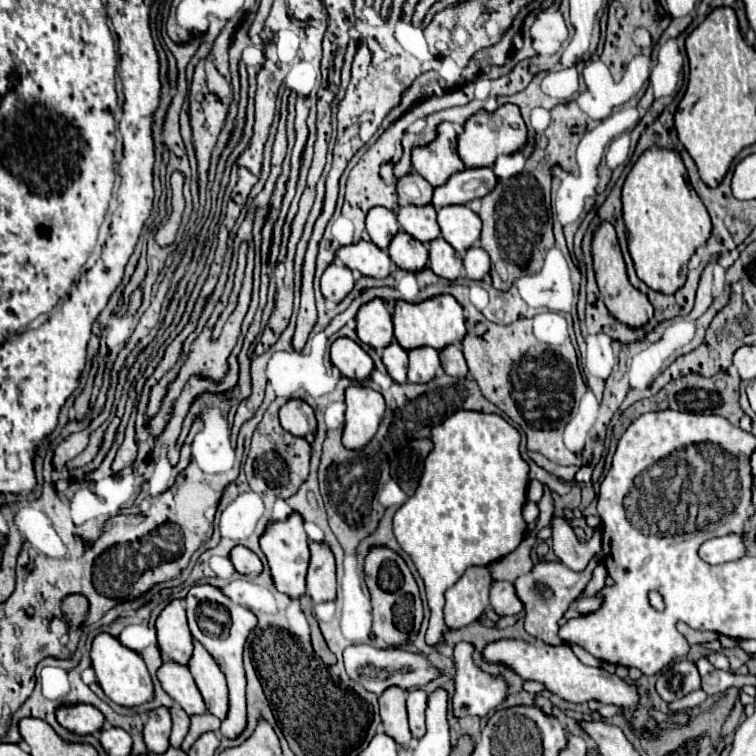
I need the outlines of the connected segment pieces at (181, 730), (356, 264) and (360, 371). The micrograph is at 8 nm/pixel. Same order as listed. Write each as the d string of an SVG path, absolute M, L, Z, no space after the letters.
M177 704L171 708L171 718L173 718L173 732L171 732L171 746L179 748L181 742L185 740L187 732L189 732L189 716L185 716L185 712L181 712L181 708L177 708Z
M361 240L351 246L343 246L337 250L337 258L343 266L361 276L371 278L387 278L391 274L391 260L387 252L381 252L371 240Z
M337 338L331 344L331 360L343 376L359 384L365 382L375 368L371 356L349 338Z

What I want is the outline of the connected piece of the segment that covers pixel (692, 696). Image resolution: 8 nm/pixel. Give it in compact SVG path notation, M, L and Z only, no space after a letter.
M701 689L696 692L692 692L681 699L677 699L669 704L670 712L676 713L678 711L687 710L700 705L706 700L706 693Z

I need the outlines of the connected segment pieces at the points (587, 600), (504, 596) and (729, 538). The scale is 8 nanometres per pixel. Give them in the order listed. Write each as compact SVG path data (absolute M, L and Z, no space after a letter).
M597 594L595 596L585 596L585 598L577 600L577 610L581 614L591 614L597 608L601 608L601 604L603 604L603 598L601 596L597 596Z
M495 582L491 588L491 604L501 616L511 616L521 612L521 600L515 594L515 586L511 582Z
M727 534L721 538L711 538L699 548L699 556L707 564L723 564L739 560L745 556L745 542L739 534Z

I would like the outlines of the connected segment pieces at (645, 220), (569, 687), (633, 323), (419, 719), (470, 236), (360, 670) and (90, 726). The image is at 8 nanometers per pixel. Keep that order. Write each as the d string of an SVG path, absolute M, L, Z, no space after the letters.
M649 148L641 154L637 164L631 168L623 186L623 220L629 236L629 254L635 262L639 280L643 280L651 290L661 294L675 294L687 280L687 262L695 250L707 242L711 236L711 218L707 208L701 204L697 192L689 186L687 170L677 152L663 148Z
M499 640L485 648L483 658L487 662L503 662L511 670L515 670L523 680L537 680L545 684L545 688L569 702L589 702L597 700L599 704L613 704L621 710L635 710L641 692L637 684L627 684L617 674L609 674L603 668L585 666L569 646L549 646L549 644L527 644L523 640Z
M603 222L593 236L593 262L595 262L599 292L603 296L603 302L607 306L609 314L629 328L641 328L641 326L649 324L649 320L653 318L653 306L649 304L647 296L641 296L641 292L637 292L637 288L633 288L629 284L625 260L623 260L621 248L619 248L619 242L615 236L615 228L609 222Z
M423 690L407 692L407 712L409 712L409 726L415 738L425 736L425 708L427 708L427 694Z
M449 206L437 210L437 222L443 240L447 240L457 252L473 248L481 236L481 218L469 210L469 206Z
M357 644L357 646L345 648L343 660L345 660L349 678L353 678L355 682L359 682L361 686L365 686L369 692L377 696L391 686L399 686L403 690L425 686L441 674L441 670L435 668L423 654L411 654L411 652L395 650L395 648L375 648L371 644Z
M89 704L79 706L61 706L57 710L57 720L63 728L77 736L97 734L105 726L105 716L97 712L97 708L89 708Z

